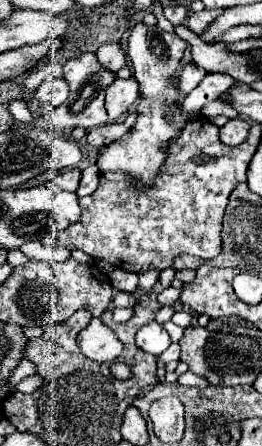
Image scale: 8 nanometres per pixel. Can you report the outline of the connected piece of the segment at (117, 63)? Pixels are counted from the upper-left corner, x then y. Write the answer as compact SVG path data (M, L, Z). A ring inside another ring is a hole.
M105 44L97 50L97 60L101 62L103 68L111 70L113 74L117 74L123 66L127 66L127 56L121 50L119 44Z

